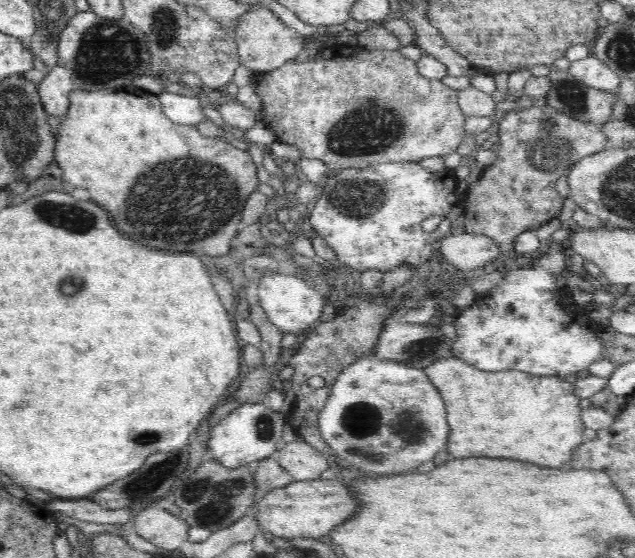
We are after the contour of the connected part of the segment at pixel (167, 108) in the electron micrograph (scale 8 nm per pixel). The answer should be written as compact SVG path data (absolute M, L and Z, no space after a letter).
M164 91L157 94L157 97L164 110L163 113L176 124L196 125L208 119L197 96L191 92L182 95Z

